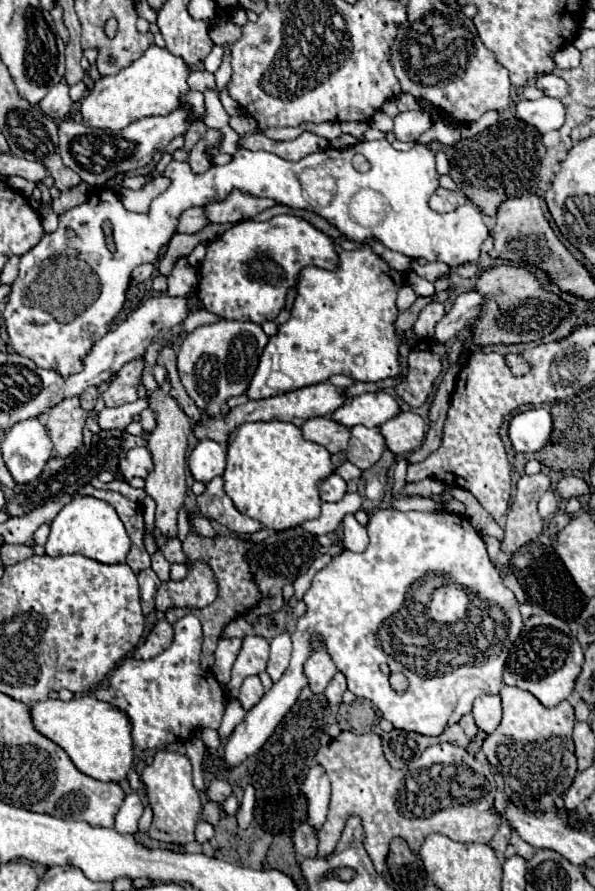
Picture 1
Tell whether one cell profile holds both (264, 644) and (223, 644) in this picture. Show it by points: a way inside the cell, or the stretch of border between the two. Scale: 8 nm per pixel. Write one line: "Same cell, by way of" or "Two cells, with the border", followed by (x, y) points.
Two cells, with the border (224, 687), (230, 682), (231, 670), (234, 661), (236, 661), (236, 657), (238, 657), (238, 655), (240, 654), (243, 645), (243, 638)

